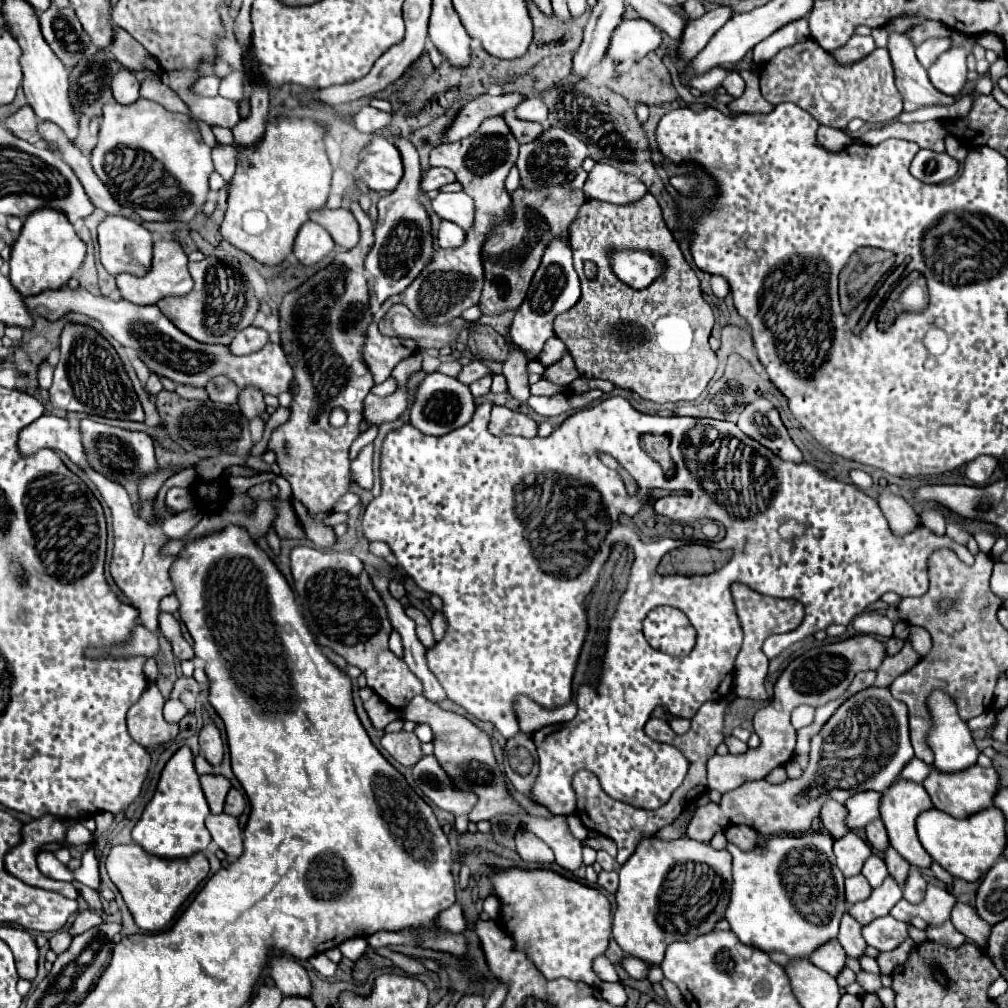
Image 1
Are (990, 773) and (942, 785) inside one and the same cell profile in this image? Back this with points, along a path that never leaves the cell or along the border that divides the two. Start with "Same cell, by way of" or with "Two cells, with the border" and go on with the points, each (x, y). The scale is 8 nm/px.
Same cell, by way of (990, 781)

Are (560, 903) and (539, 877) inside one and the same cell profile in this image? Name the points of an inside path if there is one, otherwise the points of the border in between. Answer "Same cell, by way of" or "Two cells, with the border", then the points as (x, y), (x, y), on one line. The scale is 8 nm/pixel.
Same cell, by way of (548, 893)

